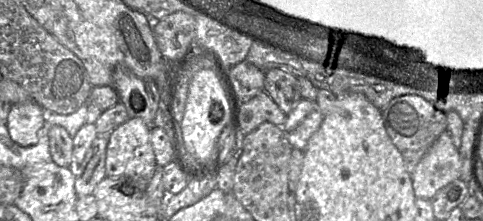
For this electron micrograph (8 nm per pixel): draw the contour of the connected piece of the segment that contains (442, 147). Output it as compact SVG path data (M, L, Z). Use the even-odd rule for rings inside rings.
M448 131L433 142L413 171L416 198L430 200L440 189L460 179L462 160Z

